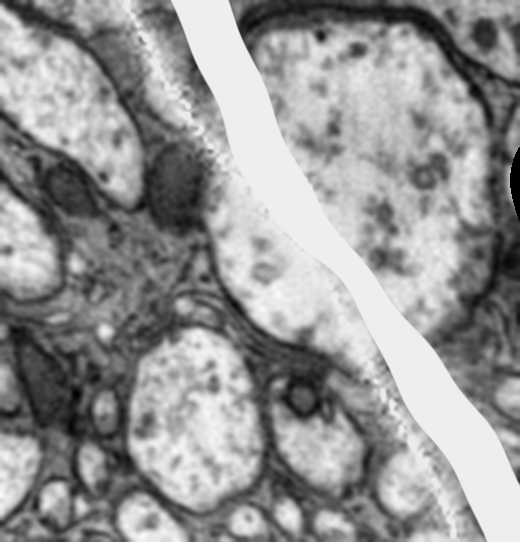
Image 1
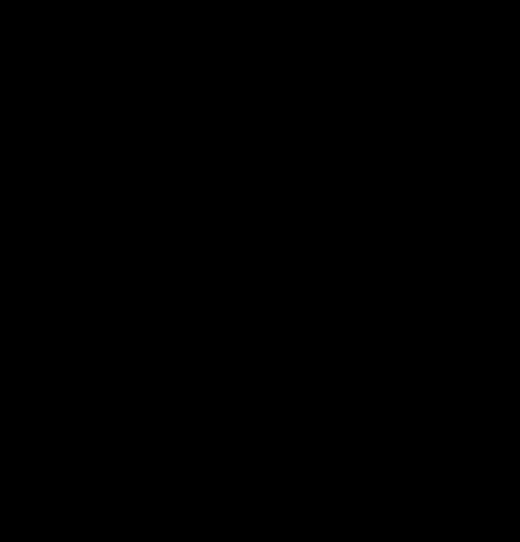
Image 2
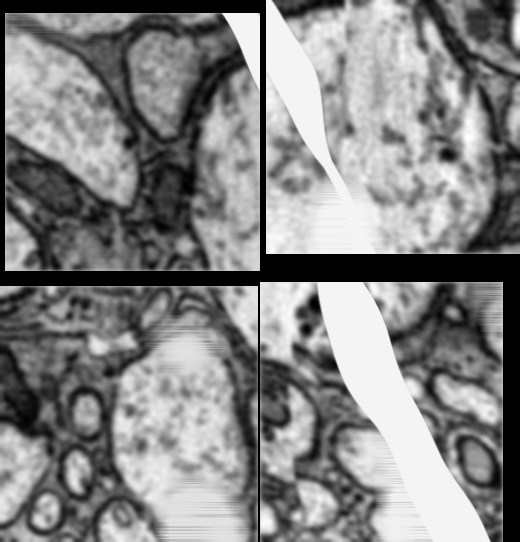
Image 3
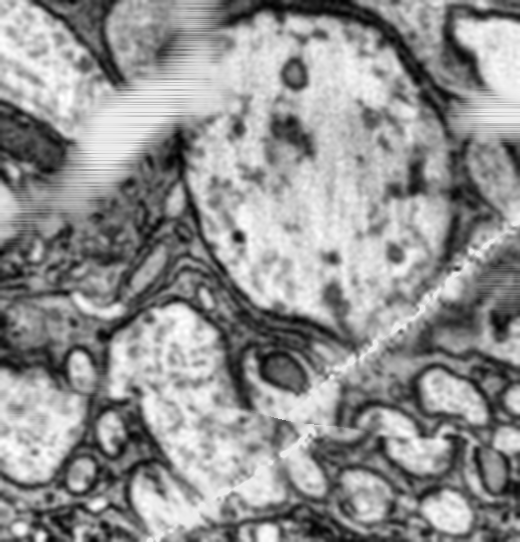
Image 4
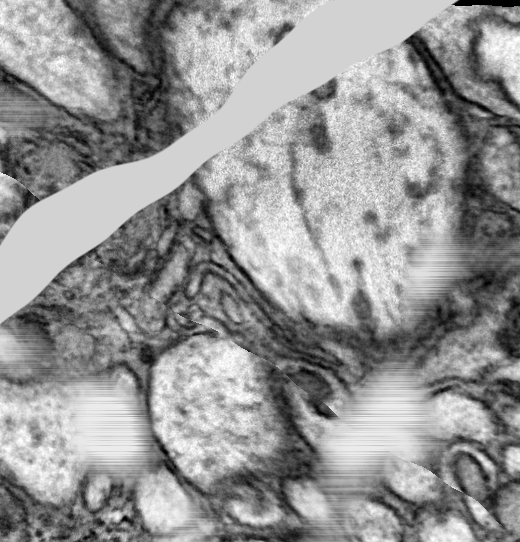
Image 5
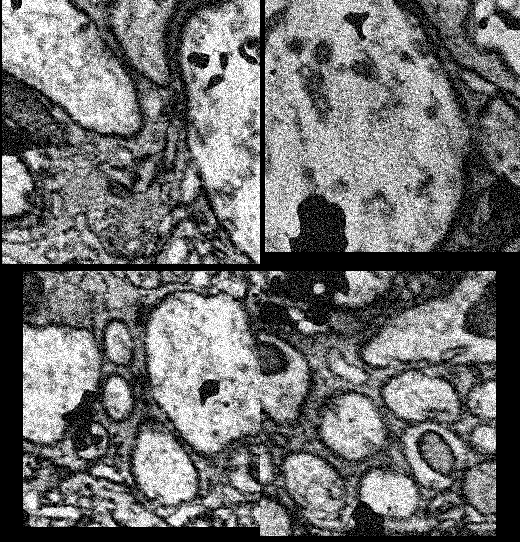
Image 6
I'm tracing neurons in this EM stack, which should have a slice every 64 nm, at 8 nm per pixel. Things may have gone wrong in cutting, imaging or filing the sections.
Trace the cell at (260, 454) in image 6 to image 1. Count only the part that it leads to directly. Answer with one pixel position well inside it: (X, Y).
(289, 515)

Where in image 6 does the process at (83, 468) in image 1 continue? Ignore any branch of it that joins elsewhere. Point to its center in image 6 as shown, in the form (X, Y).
(119, 398)

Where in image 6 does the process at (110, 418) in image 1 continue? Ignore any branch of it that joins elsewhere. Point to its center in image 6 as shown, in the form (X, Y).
(119, 345)

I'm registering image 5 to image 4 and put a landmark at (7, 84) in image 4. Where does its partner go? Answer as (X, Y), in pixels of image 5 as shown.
(0, 51)

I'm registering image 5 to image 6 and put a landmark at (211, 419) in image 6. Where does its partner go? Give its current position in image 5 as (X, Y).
(205, 449)

